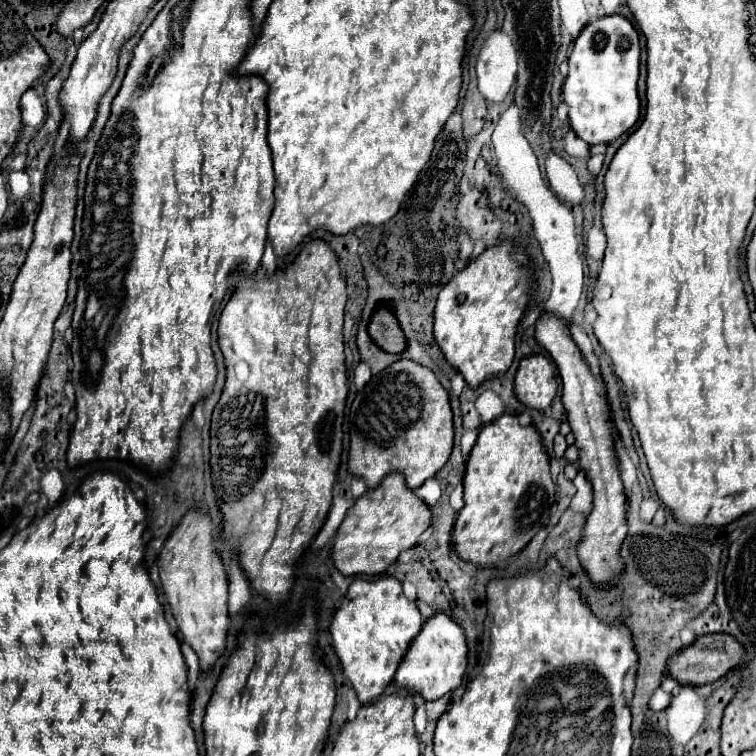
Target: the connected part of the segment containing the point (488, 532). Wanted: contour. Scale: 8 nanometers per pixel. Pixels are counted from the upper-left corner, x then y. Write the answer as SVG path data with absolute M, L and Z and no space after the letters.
M504 414L492 424L486 424L478 432L478 442L468 456L468 468L464 476L464 508L458 512L452 542L454 552L480 568L496 566L498 562L510 560L518 554L540 528L548 526L550 508L556 504L554 492L556 484L550 476L550 458L544 452L542 438L534 426L520 426L514 414Z

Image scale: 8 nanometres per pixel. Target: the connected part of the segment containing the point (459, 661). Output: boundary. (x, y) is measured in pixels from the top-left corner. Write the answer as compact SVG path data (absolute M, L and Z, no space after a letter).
M436 612L424 626L422 632L412 642L412 648L406 652L404 660L400 662L394 682L400 690L410 694L420 694L424 700L438 700L444 694L456 690L462 682L462 674L468 664L468 648L464 630L458 622L454 622L448 614Z

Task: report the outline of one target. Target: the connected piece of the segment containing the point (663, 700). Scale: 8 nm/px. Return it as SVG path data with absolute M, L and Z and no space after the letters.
M658 688L656 692L654 692L654 696L648 700L648 706L652 708L652 710L666 710L668 708L668 704L670 704L670 700L672 700L672 694L668 694L668 692L664 692L662 688Z

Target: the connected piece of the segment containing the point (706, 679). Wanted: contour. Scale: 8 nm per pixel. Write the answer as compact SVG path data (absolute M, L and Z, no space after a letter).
M708 634L708 636L696 638L688 648L682 648L674 656L674 660L670 660L668 674L674 680L678 680L680 684L686 684L686 686L710 684L710 682L718 680L720 676L724 676L734 666L738 666L742 662L742 658L744 658L744 648L732 636L728 636L728 634Z

